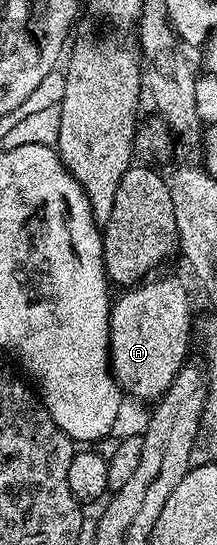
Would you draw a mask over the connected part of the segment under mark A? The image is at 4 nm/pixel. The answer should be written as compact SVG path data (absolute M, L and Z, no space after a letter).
M153 276L143 283L123 290L120 298L115 298L112 313L108 317L108 352L112 376L120 384L121 390L140 401L155 402L164 396L174 383L178 371L189 360L188 344L194 341L194 316L188 289L176 277Z

